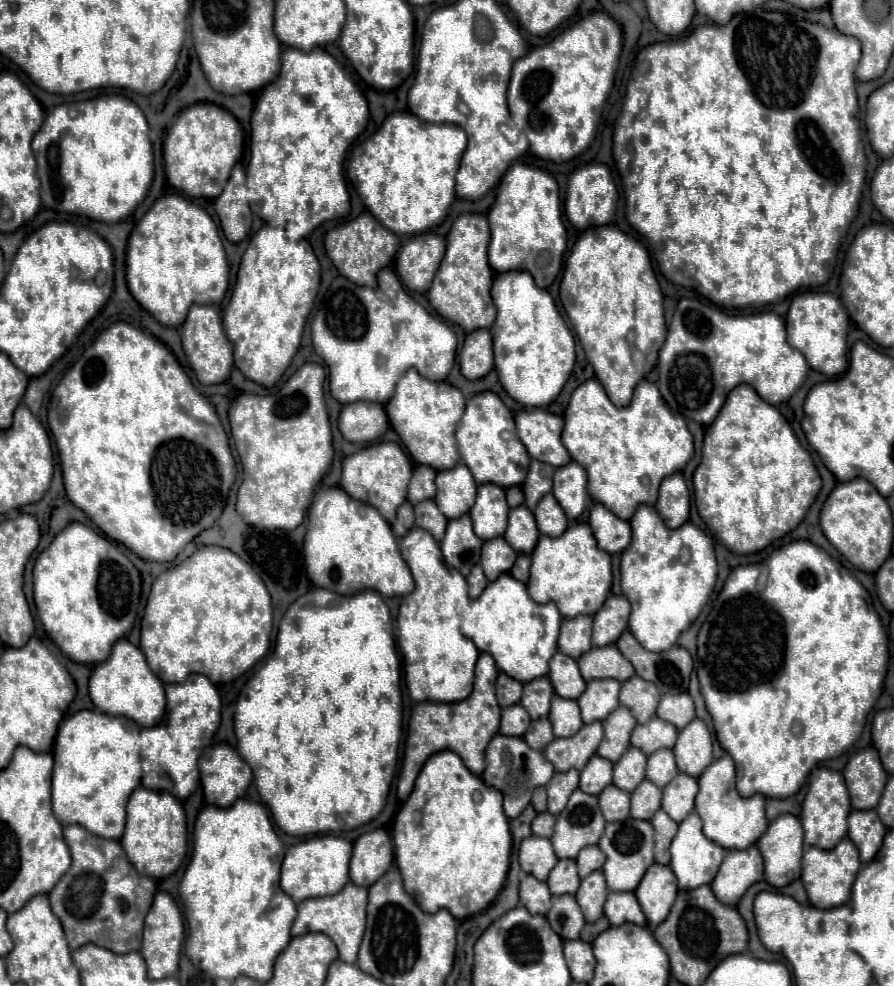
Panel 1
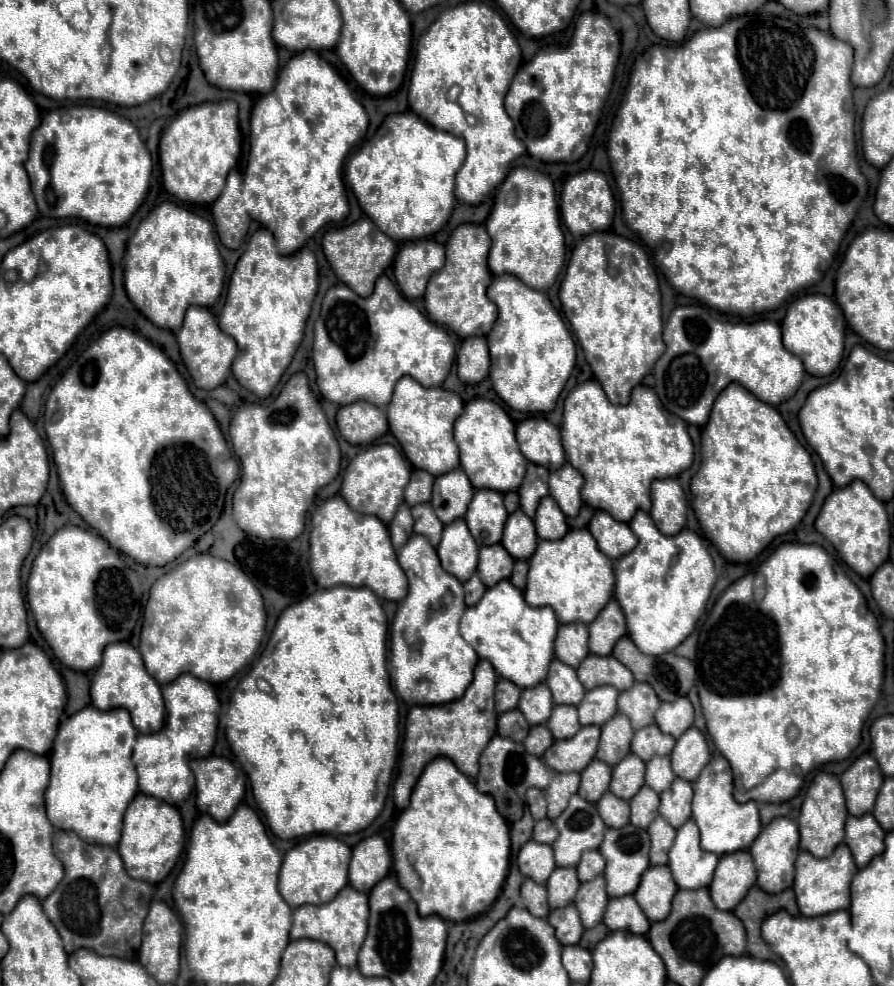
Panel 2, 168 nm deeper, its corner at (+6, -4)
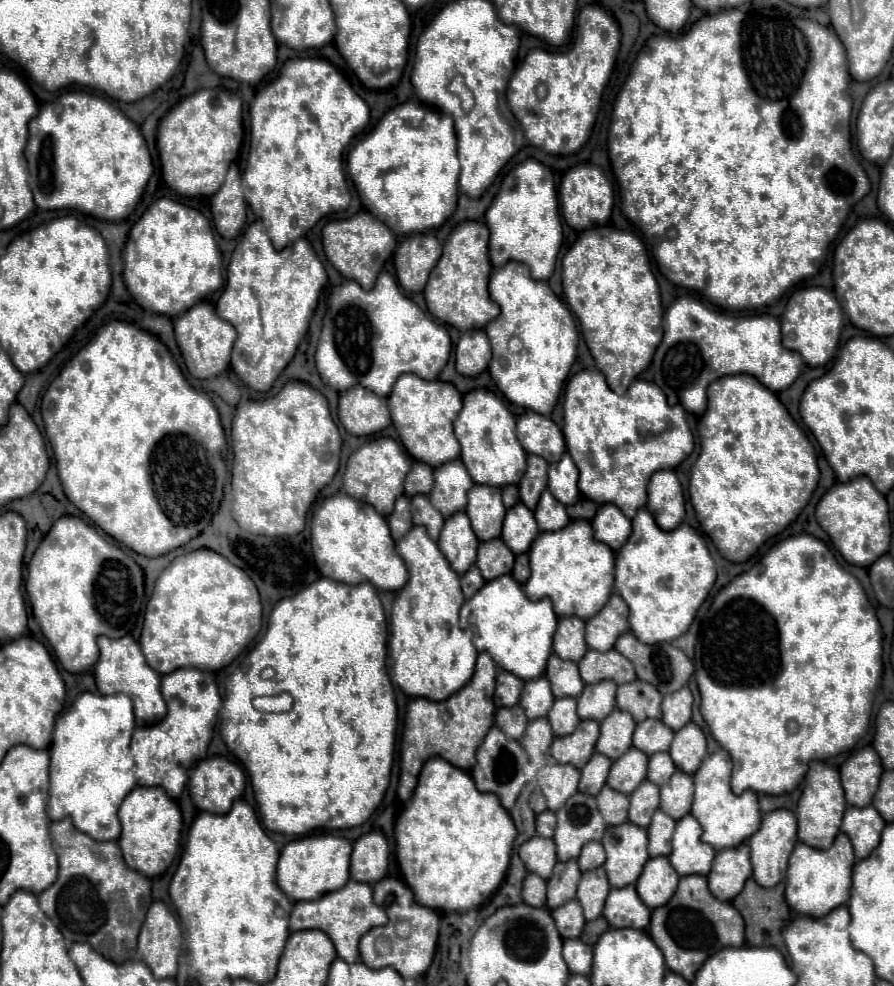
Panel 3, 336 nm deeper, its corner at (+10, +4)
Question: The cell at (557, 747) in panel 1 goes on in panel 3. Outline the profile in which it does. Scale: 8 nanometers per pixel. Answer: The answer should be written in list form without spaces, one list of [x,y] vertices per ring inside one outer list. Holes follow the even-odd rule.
[[[594,719],[580,721],[578,727],[574,729],[574,733],[564,735],[564,737],[554,737],[550,755],[558,763],[568,763],[568,765],[582,769],[582,765],[586,765],[586,761],[590,759],[590,755],[594,751],[598,735],[600,735],[598,721],[594,721]]]

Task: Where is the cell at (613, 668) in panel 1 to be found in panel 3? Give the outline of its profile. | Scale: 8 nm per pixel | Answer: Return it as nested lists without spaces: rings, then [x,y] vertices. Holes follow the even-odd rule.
[[[590,649],[586,657],[578,661],[578,669],[584,683],[598,683],[598,681],[610,679],[616,685],[622,685],[636,679],[632,663],[624,655],[620,655],[616,649],[610,649],[604,653]]]

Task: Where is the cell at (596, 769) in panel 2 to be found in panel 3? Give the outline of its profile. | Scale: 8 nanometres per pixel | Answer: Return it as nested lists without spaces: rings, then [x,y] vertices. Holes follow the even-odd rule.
[[[594,753],[590,757],[590,761],[580,769],[582,777],[580,777],[580,787],[578,789],[586,795],[598,795],[600,789],[604,787],[604,783],[606,783],[610,765],[612,765],[612,761],[606,755]]]

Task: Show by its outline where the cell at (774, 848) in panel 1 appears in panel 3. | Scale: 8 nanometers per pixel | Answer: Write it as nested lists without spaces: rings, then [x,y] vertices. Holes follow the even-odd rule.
[[[776,809],[776,811],[766,813],[762,817],[762,825],[760,825],[758,833],[754,833],[754,837],[748,839],[750,861],[752,861],[752,867],[754,867],[754,879],[756,879],[758,885],[774,887],[786,877],[788,857],[790,857],[790,853],[796,845],[796,831],[798,831],[796,815],[788,809]]]

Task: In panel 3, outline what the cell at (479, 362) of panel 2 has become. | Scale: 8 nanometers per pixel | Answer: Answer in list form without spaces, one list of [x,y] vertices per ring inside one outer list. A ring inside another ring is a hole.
[[[466,331],[456,345],[456,371],[466,377],[480,375],[490,363],[490,343],[486,331]]]

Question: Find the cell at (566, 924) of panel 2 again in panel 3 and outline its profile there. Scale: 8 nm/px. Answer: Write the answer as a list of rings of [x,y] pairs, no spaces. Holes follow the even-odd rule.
[[[568,901],[566,905],[560,905],[558,909],[552,909],[550,915],[554,917],[556,921],[556,927],[558,927],[558,933],[564,937],[564,939],[570,939],[570,937],[580,937],[582,929],[584,929],[584,915],[582,915],[582,907],[578,905],[578,901]]]

